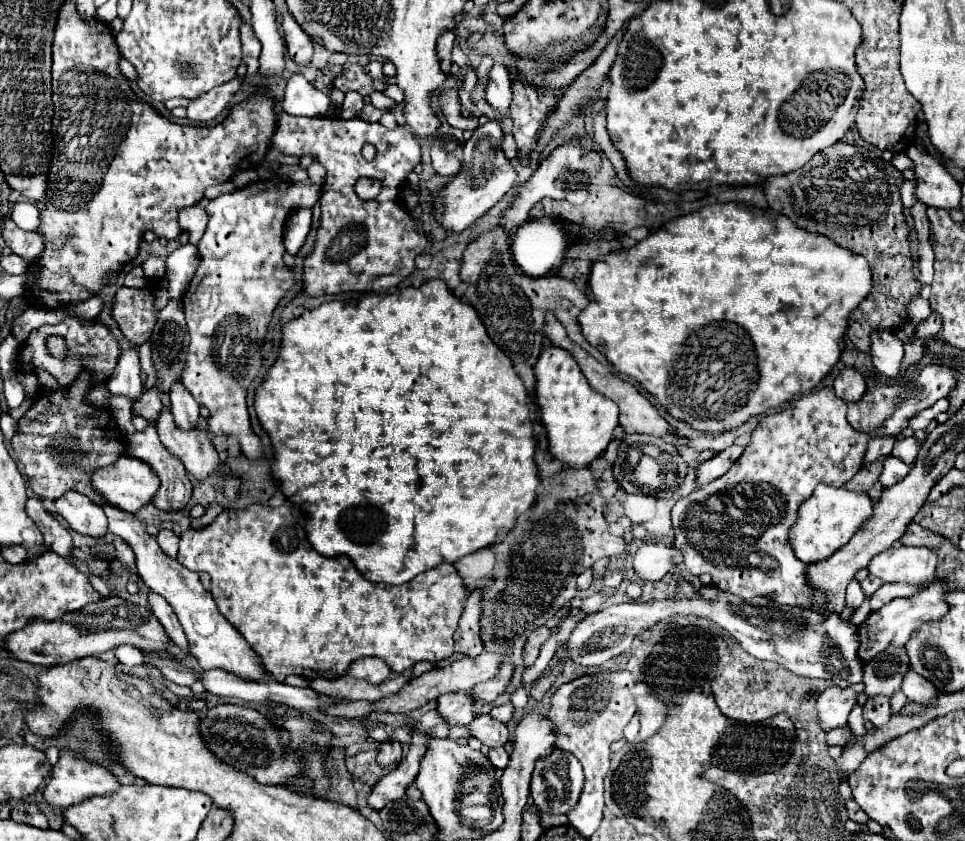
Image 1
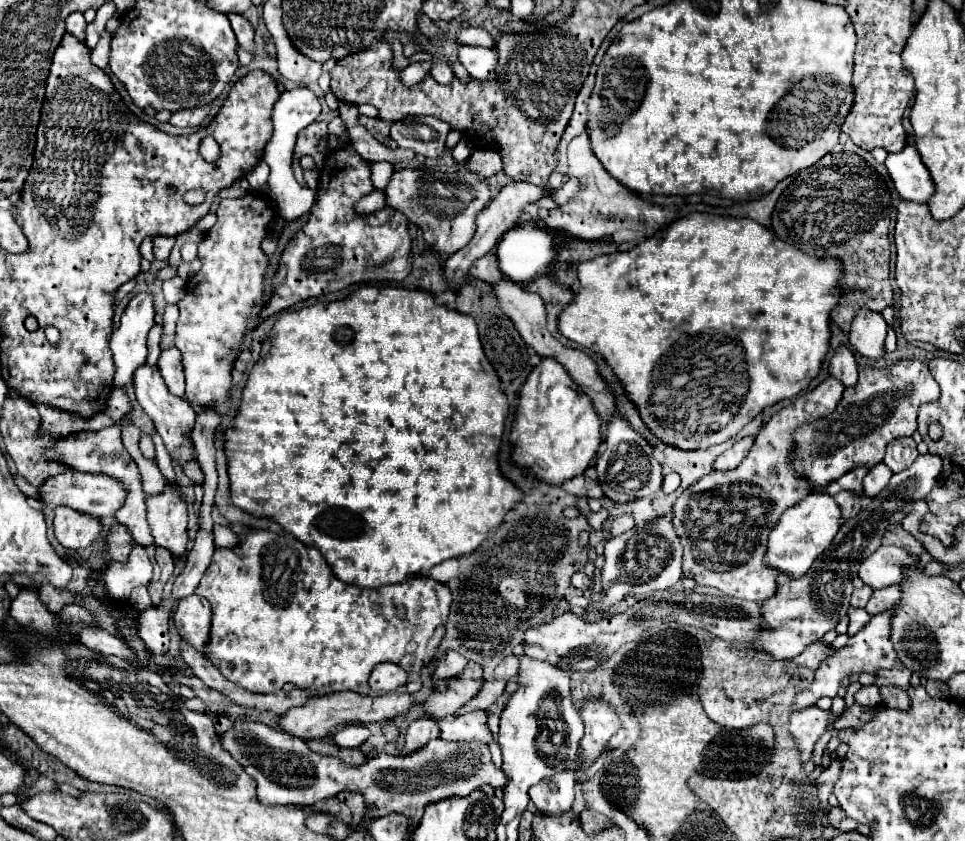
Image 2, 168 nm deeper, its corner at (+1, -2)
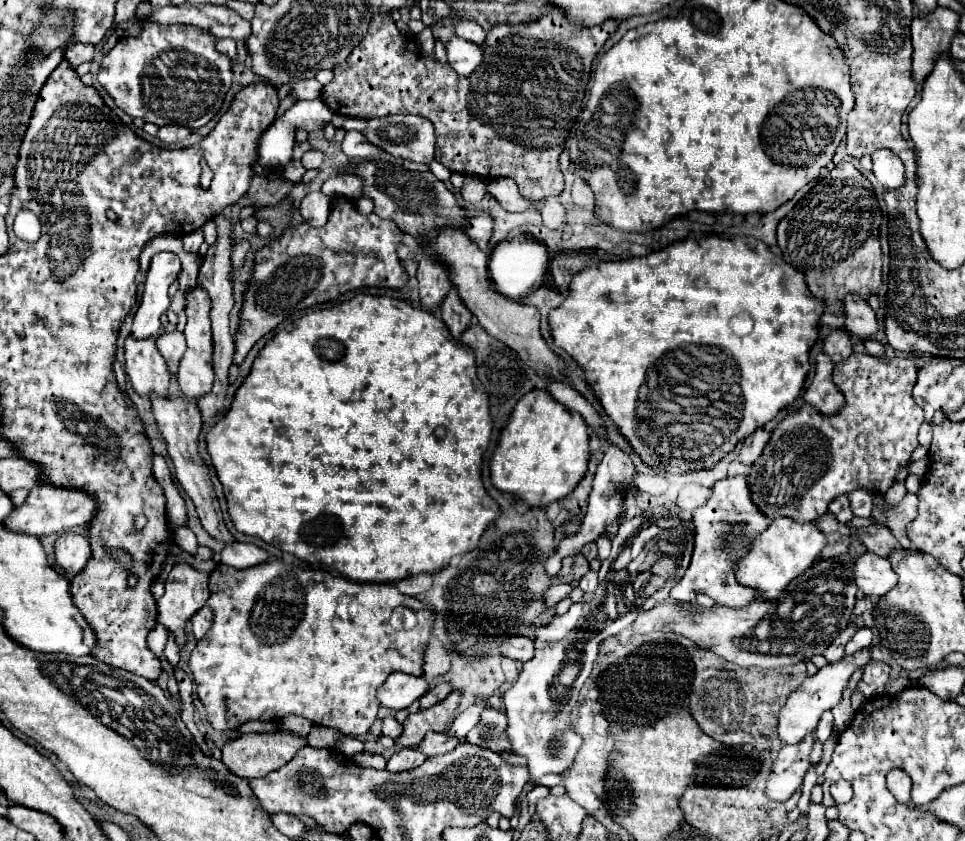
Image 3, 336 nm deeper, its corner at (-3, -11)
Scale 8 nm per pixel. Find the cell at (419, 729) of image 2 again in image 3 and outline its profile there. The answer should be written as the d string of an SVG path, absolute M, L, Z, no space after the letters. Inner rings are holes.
M414 747L412 749L400 749L396 755L390 757L386 769L392 773L402 773L402 771L410 771L410 769L422 765L424 761L426 761L424 755L420 755L420 751L416 751Z

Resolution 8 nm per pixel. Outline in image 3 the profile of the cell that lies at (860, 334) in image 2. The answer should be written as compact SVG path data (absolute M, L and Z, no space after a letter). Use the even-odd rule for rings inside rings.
M846 295L842 301L844 301L844 317L846 317L844 327L852 335L858 335L860 339L872 337L878 329L878 321L872 307L860 295Z

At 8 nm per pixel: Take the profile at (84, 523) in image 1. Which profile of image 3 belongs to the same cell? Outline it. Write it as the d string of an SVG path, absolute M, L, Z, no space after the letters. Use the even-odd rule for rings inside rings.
M64 533L54 543L54 557L56 563L64 569L64 575L72 579L76 573L84 569L90 559L90 545L88 539L76 533Z

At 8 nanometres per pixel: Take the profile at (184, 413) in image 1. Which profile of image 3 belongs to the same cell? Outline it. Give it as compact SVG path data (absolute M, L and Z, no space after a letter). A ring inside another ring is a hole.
M170 331L170 333L158 335L158 349L168 363L168 371L172 371L172 375L176 375L176 363L180 361L180 355L186 351L184 333Z

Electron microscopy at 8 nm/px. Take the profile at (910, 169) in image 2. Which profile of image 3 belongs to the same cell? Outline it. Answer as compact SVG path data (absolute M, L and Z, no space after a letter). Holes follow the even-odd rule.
M878 149L872 153L872 173L884 187L902 187L904 185L904 165L898 155L888 149Z

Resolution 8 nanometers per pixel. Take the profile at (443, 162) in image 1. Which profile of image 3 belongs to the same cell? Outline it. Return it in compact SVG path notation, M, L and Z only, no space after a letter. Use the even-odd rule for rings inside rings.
M388 115L388 117L368 119L362 135L370 145L380 147L394 157L402 157L402 159L410 159L426 165L434 159L434 143L436 143L434 127L432 123L428 123L428 119L420 115Z

